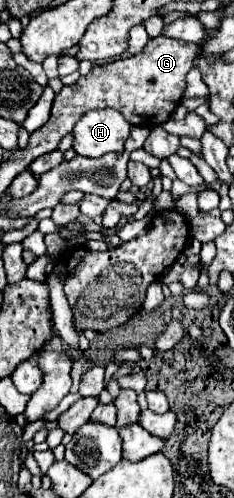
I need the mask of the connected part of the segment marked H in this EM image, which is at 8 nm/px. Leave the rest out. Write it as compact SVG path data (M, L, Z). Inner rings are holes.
M113 109L89 111L77 121L73 135L75 135L73 149L81 157L101 157L105 153L119 153L121 155L125 149L125 141L131 135L131 123L119 111L113 111Z

